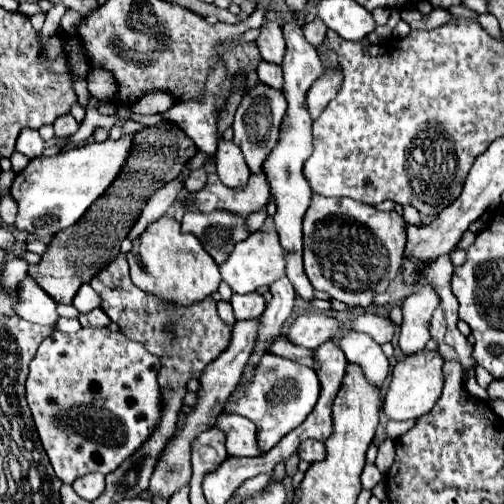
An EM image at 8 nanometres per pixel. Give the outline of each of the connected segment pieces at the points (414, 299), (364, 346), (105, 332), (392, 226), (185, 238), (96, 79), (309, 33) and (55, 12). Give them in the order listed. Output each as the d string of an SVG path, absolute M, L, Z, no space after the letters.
M427 286L425 290L419 290L417 294L411 294L403 302L403 324L401 324L401 336L399 336L399 348L405 356L415 354L425 348L429 342L429 318L433 316L433 310L437 308L437 292L433 286Z
M349 332L345 338L341 338L339 346L351 364L361 366L371 384L383 388L383 382L389 374L389 360L373 338L361 332Z
M81 328L77 334L65 334L55 330L53 334L49 334L37 350L37 356L31 360L29 364L29 376L27 376L27 402L39 432L39 438L43 442L43 448L51 460L51 466L57 474L57 478L63 484L71 484L73 480L77 480L79 476L85 476L89 472L101 472L101 474L109 474L113 470L117 470L121 466L121 462L125 462L135 450L141 448L143 442L147 442L147 438L153 434L153 430L159 426L161 422L161 392L157 386L157 370L161 368L161 360L153 354L149 354L149 350L145 350L145 346L125 338L121 332L111 332L109 328Z
M313 194L311 206L303 218L303 260L305 274L311 280L315 290L327 292L331 298L345 302L351 308L369 308L373 304L373 296L385 292L389 282L397 276L401 268L401 254L405 248L405 232L407 224L401 214L381 212L375 206L361 204L351 198L325 198Z
M159 218L153 222L135 242L131 252L127 252L127 262L131 268L131 280L137 288L147 294L155 294L173 306L191 306L199 300L205 300L221 282L219 266L203 250L201 242L193 234L181 234L181 228L171 218Z
M90 69L86 77L88 90L99 101L115 102L117 85L109 72L101 69Z
M315 18L315 20L309 22L309 24L303 24L303 34L305 34L307 42L313 44L315 48L321 46L321 42L325 40L325 32L327 32L327 26L321 24L319 18Z
M57 4L55 8L51 8L51 10L47 12L45 23L42 29L39 31L43 44L46 43L46 41L56 32L60 25L63 12L65 12L65 6L61 6L61 4Z

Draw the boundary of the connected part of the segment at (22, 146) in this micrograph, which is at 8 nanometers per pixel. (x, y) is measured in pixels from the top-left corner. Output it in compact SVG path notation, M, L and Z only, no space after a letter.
M33 128L21 130L21 134L17 138L17 144L15 144L17 152L25 154L27 158L37 158L37 156L41 156L43 148L45 148L45 142L43 142L43 138L39 136L37 130L33 130Z

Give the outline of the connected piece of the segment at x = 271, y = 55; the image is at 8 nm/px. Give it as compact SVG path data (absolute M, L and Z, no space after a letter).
M269 20L261 26L257 46L259 46L259 52L265 62L281 64L281 58L285 56L285 40L283 40L283 32L281 32L279 22Z

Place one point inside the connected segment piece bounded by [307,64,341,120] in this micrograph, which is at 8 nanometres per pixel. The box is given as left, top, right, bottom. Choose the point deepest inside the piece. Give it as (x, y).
(325, 89)

